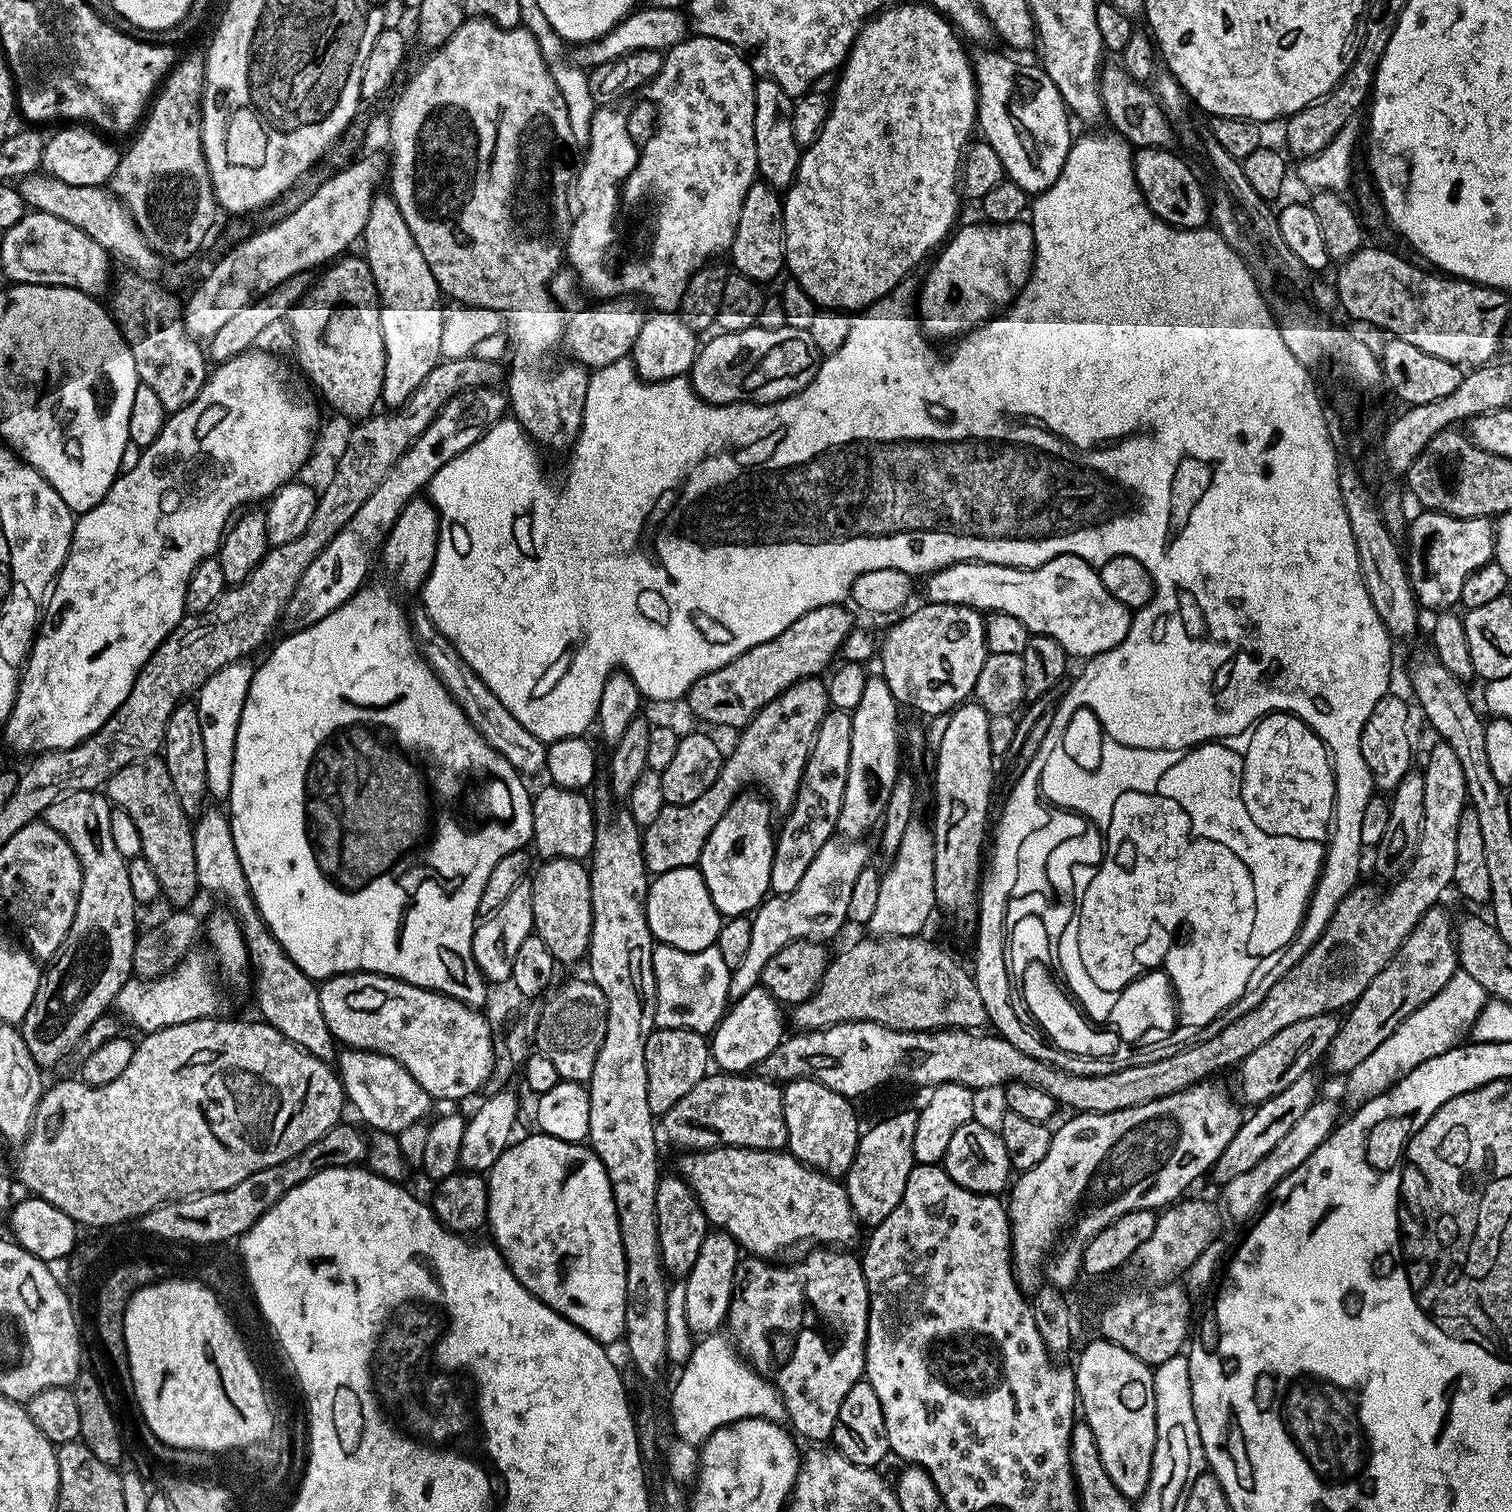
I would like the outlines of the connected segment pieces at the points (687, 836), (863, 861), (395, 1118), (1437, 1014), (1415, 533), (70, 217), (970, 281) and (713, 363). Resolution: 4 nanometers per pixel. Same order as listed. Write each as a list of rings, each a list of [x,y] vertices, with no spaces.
[[[809,678],[799,680],[794,686],[790,686],[774,702],[762,706],[758,714],[749,724],[744,725],[738,746],[724,756],[724,765],[720,768],[718,778],[714,778],[714,786],[689,804],[665,804],[663,810],[643,829],[642,839],[644,842],[644,861],[648,867],[649,873],[659,874],[678,870],[679,868],[691,868],[699,861],[702,850],[706,846],[706,838],[710,838],[710,830],[718,826],[718,818],[730,810],[730,806],[736,801],[737,796],[745,791],[747,784],[761,784],[762,787],[768,788],[766,791],[767,799],[770,801],[773,809],[777,813],[786,814],[792,808],[794,798],[798,794],[798,786],[802,782],[802,774],[806,762],[812,753],[812,743],[816,740],[818,726],[822,718],[830,711],[828,701],[828,685],[823,679]]]
[[[833,838],[826,842],[826,846],[822,846],[822,850],[818,850],[818,854],[814,854],[814,862],[810,862],[806,874],[802,874],[802,882],[798,882],[790,894],[769,895],[751,917],[750,946],[746,949],[746,959],[742,966],[731,969],[729,1001],[742,998],[742,994],[757,987],[766,962],[770,962],[778,950],[793,940],[828,942],[831,936],[838,935],[840,927],[848,920],[850,893],[854,890],[854,882],[869,864],[868,848],[864,842]]]
[[[345,1047],[339,1053],[339,1060],[338,1075],[341,1084],[344,1086],[347,1103],[351,1107],[352,1104],[356,1107],[357,1114],[369,1124],[369,1129],[399,1134],[402,1130],[406,1130],[406,1126],[421,1123],[425,1119],[424,1115],[434,1107],[432,1097],[428,1095],[426,1090],[422,1090],[422,1086],[418,1086],[418,1082],[414,1082],[410,1070],[406,1070],[406,1066],[402,1066],[402,1062],[398,1062],[392,1056],[383,1056],[377,1052],[367,1052],[361,1048]]]
[[[1457,969],[1434,998],[1404,1019],[1398,1029],[1394,1030],[1374,1053],[1347,1073],[1345,1079],[1347,1094],[1355,1101],[1354,1103],[1364,1103],[1365,1100],[1380,1096],[1422,1062],[1449,1052],[1461,1041],[1459,1039],[1463,1035],[1466,1036],[1471,1031],[1473,1022],[1477,1020],[1487,1001],[1485,988],[1470,977],[1470,974],[1466,974],[1464,969]]]
[[[1424,510],[1419,514],[1421,516],[1413,520],[1411,517],[1406,528],[1406,563],[1412,592],[1421,609],[1448,610],[1460,604],[1462,585],[1466,578],[1493,559],[1496,547],[1494,524],[1486,516],[1459,520],[1441,512]]]
[[[41,170],[34,172],[18,181],[18,187],[25,205],[29,209],[54,214],[54,218],[62,218],[62,222],[70,222],[70,226],[78,226],[98,246],[102,246],[113,257],[125,260],[127,267],[141,276],[155,277],[156,271],[162,265],[162,257],[148,245],[146,238],[138,230],[138,226],[132,221],[124,204],[118,197],[104,186],[70,186],[58,178],[49,176]]]
[[[1023,219],[1005,224],[979,223],[961,223],[949,235],[946,243],[939,249],[938,255],[931,261],[932,269],[929,270],[924,285],[922,283],[919,285],[918,319],[924,335],[933,341],[955,341],[965,336],[967,332],[981,328],[992,317],[1001,315],[1008,305],[1014,303],[1016,295],[1026,286],[1032,273],[1032,263],[1036,261],[1036,239],[1032,233],[1031,223]]]
[[[754,327],[715,335],[699,345],[690,373],[692,389],[708,404],[773,404],[798,394],[816,376],[818,353],[808,330]]]

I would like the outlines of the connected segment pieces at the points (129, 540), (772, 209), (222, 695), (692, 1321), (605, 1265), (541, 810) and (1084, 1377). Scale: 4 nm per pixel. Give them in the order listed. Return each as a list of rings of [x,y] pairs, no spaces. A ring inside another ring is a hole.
[[[249,350],[241,354],[241,356],[235,356],[230,358],[224,364],[217,364],[209,371],[208,381],[202,386],[202,390],[198,390],[198,398],[194,398],[194,402],[190,402],[190,406],[182,406],[182,410],[171,413],[165,419],[162,426],[162,434],[158,434],[158,438],[154,438],[154,442],[142,451],[141,457],[138,458],[138,462],[134,467],[134,470],[130,470],[129,473],[120,473],[116,480],[110,486],[110,490],[106,494],[106,498],[102,498],[102,502],[98,502],[98,506],[94,506],[89,512],[81,512],[75,517],[72,525],[72,548],[68,552],[66,562],[60,567],[60,573],[56,575],[55,581],[50,589],[50,595],[46,600],[46,607],[42,612],[42,619],[38,625],[38,631],[35,640],[32,642],[32,651],[28,654],[28,659],[22,669],[22,675],[20,677],[20,685],[18,686],[18,694],[16,695],[16,701],[14,706],[10,710],[10,718],[2,725],[2,732],[4,732],[4,740],[8,743],[7,751],[12,752],[32,752],[31,754],[39,754],[42,752],[57,752],[58,750],[66,750],[67,748],[73,748],[78,746],[86,738],[90,738],[102,727],[103,724],[109,720],[112,715],[118,710],[118,706],[122,706],[122,702],[126,698],[126,694],[130,694],[130,690],[134,686],[136,676],[142,670],[144,663],[150,658],[150,654],[154,654],[154,650],[158,650],[158,646],[165,638],[168,637],[179,626],[180,621],[184,619],[186,613],[184,611],[184,603],[186,602],[186,586],[190,582],[190,578],[194,574],[194,570],[204,560],[211,560],[219,553],[220,543],[224,541],[224,533],[228,531],[234,517],[241,510],[247,509],[249,506],[256,506],[261,502],[267,501],[271,498],[275,492],[283,484],[289,483],[293,479],[292,476],[304,463],[308,460],[308,455],[312,452],[312,447],[316,444],[316,427],[320,424],[320,416],[316,413],[316,408],[312,404],[299,404],[294,397],[288,393],[288,372],[280,365],[280,360],[276,356],[271,356],[268,352],[256,352],[257,350]]]
[[[753,182],[746,190],[742,210],[738,214],[738,226],[730,249],[732,264],[739,275],[750,278],[755,284],[768,283],[786,268],[784,258],[784,205],[777,189],[763,182]]]
[[[248,662],[228,664],[218,670],[200,687],[198,699],[195,701],[198,718],[202,722],[202,742],[206,749],[206,782],[208,795],[213,801],[227,801],[234,774],[234,750],[238,722],[242,714],[242,706],[246,702],[248,687],[252,681],[253,665]]]
[[[709,1231],[708,1237],[694,1258],[694,1266],[683,1281],[686,1290],[686,1322],[689,1333],[703,1338],[719,1333],[725,1327],[728,1307],[732,1301],[732,1288],[736,1285],[736,1265],[742,1259],[741,1249],[729,1232]]]
[[[535,1134],[536,1136],[528,1136],[524,1141],[513,1142],[509,1144],[506,1151],[500,1155],[498,1162],[494,1162],[494,1166],[486,1174],[488,1182],[488,1223],[486,1225],[487,1231],[492,1231],[490,1235],[491,1243],[496,1245],[496,1249],[502,1254],[502,1258],[508,1264],[508,1269],[514,1274],[514,1278],[518,1278],[518,1282],[522,1282],[522,1286],[530,1294],[534,1294],[541,1302],[546,1306],[550,1306],[556,1311],[559,1316],[564,1316],[573,1324],[583,1330],[588,1336],[593,1336],[595,1340],[600,1341],[605,1346],[611,1346],[615,1340],[619,1341],[624,1334],[624,1323],[626,1322],[626,1254],[622,1250],[622,1234],[618,1230],[618,1218],[616,1217],[616,1207],[614,1206],[614,1198],[612,1197],[612,1191],[610,1190],[610,1182],[606,1178],[606,1170],[602,1166],[602,1162],[596,1156],[596,1153],[592,1151],[591,1147],[584,1142],[573,1142],[571,1139],[563,1136],[548,1136],[545,1138],[543,1135]]]
[[[547,786],[535,793],[532,802],[532,840],[536,844],[535,855],[544,860],[570,858],[583,861],[591,857],[596,846],[596,822],[594,804],[583,791]]]
[[[1095,1338],[1080,1352],[1080,1361],[1074,1364],[1076,1374],[1076,1395],[1082,1409],[1082,1420],[1094,1430],[1094,1442],[1098,1442],[1098,1454],[1102,1458],[1102,1466],[1106,1466],[1106,1474],[1110,1474],[1110,1482],[1118,1486],[1118,1490],[1128,1500],[1139,1501],[1147,1490],[1151,1478],[1151,1466],[1154,1462],[1156,1428],[1153,1369],[1142,1363],[1130,1350],[1122,1350],[1114,1342],[1103,1338]]]

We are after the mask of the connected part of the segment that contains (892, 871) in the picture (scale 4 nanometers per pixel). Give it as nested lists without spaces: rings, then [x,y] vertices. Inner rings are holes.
[[[913,818],[910,826],[906,826],[906,834],[902,834],[902,846],[898,846],[898,854],[891,857],[892,864],[880,877],[878,890],[878,906],[874,909],[874,918],[870,918],[867,931],[876,936],[919,936],[925,930],[932,911],[937,911],[934,894],[934,854],[936,846],[933,831]]]

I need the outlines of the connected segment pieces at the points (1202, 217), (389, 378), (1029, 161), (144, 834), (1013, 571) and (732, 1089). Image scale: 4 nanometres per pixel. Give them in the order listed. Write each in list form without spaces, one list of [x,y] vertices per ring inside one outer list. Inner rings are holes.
[[[1141,148],[1135,153],[1132,165],[1136,181],[1140,187],[1140,193],[1144,196],[1144,201],[1150,206],[1150,210],[1158,218],[1162,218],[1173,228],[1202,228],[1210,220],[1210,196],[1200,185],[1198,177],[1192,173],[1192,168],[1180,156],[1175,156],[1175,151],[1166,148]]]
[[[377,194],[372,198],[370,218],[364,227],[362,237],[362,255],[370,266],[370,274],[374,274],[376,288],[380,292],[380,317],[382,318],[382,342],[386,342],[386,370],[382,386],[382,404],[385,409],[395,410],[402,407],[414,394],[414,390],[434,370],[442,357],[442,328],[445,309],[440,309],[442,293],[434,274],[430,274],[430,266],[426,258],[422,258],[422,250],[418,250],[418,242],[414,242],[414,234],[410,234],[410,226],[406,226],[406,218],[392,201],[391,195]]]
[[[980,50],[974,56],[974,71],[976,74],[976,119],[982,138],[994,150],[998,150],[998,158],[1002,158],[1002,166],[1007,179],[1014,181],[1022,190],[1030,194],[1046,191],[1062,174],[1062,166],[1072,149],[1074,131],[1068,125],[1070,113],[1064,105],[1062,94],[1058,94],[1058,86],[1050,82],[1044,69],[1032,64],[1019,64],[1000,52]]]
[[[159,755],[122,766],[107,782],[106,795],[117,809],[130,816],[141,839],[140,855],[150,864],[160,887],[159,895],[168,899],[173,909],[184,910],[201,891],[198,862],[194,862],[193,821],[182,810],[174,782]]]
[[[1055,556],[1037,568],[1007,568],[1001,564],[983,564],[981,560],[967,560],[961,564],[951,564],[931,573],[927,577],[927,599],[933,604],[961,604],[975,608],[981,613],[1005,612],[1018,618],[1022,626],[1028,628],[1033,636],[1049,636],[1062,646],[1069,657],[1091,658],[1108,652],[1118,642],[1126,638],[1134,619],[1133,609],[1126,607],[1106,586],[1102,586],[1099,571],[1077,556]]]
[[[713,1071],[702,1077],[698,1086],[685,1094],[679,1102],[674,1102],[666,1110],[658,1124],[658,1132],[668,1144],[677,1144],[689,1153],[698,1152],[716,1145],[733,1148],[756,1148],[760,1152],[779,1152],[787,1149],[786,1114],[784,1113],[784,1093],[779,1083],[759,1074],[733,1074]]]

